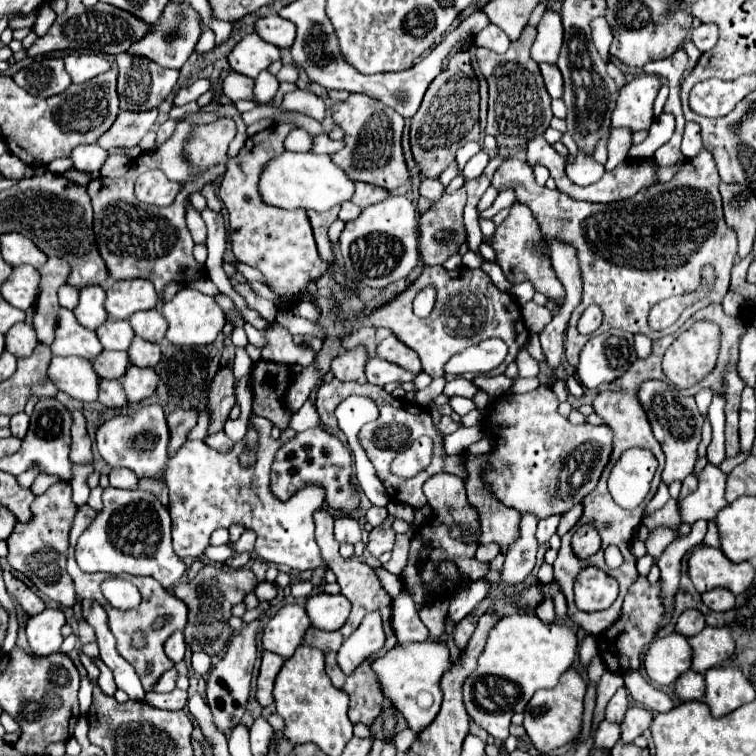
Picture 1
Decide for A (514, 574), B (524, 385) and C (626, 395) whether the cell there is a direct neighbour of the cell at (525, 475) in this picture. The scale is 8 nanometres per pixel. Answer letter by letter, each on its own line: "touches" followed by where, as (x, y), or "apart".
A: touches (532, 514)
B: touches (525, 392)
C: touches (612, 437)

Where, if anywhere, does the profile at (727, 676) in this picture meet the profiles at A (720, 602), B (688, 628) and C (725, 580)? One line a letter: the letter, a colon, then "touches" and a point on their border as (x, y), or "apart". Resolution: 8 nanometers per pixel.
A: apart
B: apart
C: apart

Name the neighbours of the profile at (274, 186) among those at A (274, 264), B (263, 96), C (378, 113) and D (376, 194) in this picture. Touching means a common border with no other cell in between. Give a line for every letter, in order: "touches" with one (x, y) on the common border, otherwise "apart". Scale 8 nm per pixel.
A: touches (261, 194)
B: apart
C: touches (342, 169)
D: touches (354, 190)

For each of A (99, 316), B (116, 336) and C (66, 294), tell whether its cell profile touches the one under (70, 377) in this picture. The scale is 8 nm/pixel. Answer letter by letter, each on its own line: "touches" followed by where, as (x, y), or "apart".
A: apart
B: apart
C: apart

